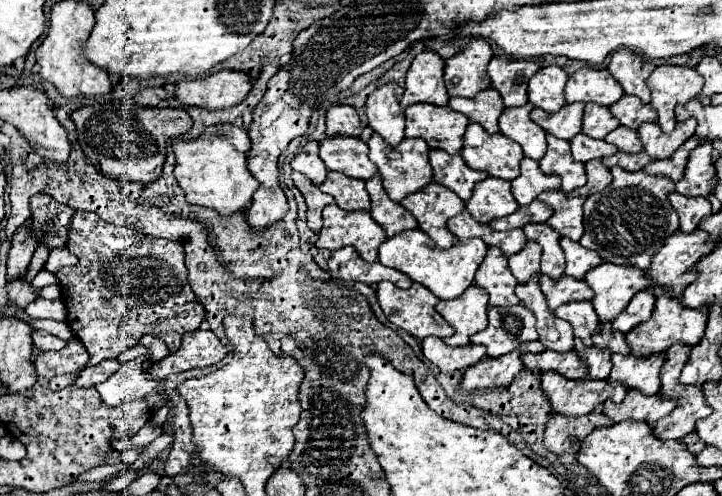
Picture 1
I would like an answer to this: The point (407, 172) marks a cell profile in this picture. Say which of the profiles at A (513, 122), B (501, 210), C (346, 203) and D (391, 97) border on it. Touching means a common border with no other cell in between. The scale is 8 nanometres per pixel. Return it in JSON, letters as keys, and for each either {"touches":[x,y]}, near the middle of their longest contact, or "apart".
{"A":"apart","B":"apart","C":"apart","D":{"touches":[386,141]}}

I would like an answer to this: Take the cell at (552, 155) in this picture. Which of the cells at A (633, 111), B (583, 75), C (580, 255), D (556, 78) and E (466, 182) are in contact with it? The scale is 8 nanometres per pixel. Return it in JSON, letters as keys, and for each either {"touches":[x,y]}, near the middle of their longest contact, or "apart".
{"A":"apart","B":"apart","C":"apart","D":"apart","E":"apart"}

